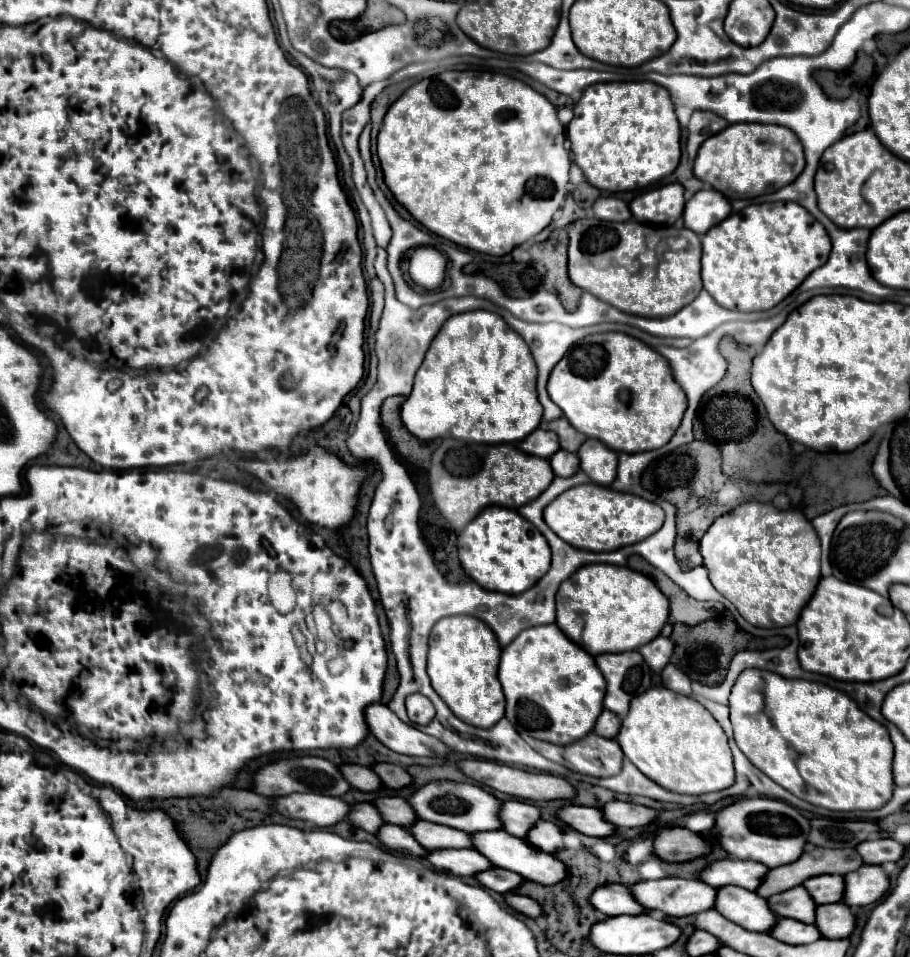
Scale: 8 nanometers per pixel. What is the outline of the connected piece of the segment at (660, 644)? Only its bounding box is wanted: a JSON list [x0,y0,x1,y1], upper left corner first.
[640,636,674,674]

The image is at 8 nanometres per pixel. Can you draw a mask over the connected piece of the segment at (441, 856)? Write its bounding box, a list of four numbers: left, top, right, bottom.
[428,850,492,876]

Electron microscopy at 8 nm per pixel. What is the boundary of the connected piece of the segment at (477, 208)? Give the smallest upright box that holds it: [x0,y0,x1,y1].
[378,70,570,256]

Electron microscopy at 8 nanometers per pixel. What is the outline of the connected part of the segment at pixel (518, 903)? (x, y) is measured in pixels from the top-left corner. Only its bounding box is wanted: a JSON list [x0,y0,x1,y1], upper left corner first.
[506,894,544,920]

